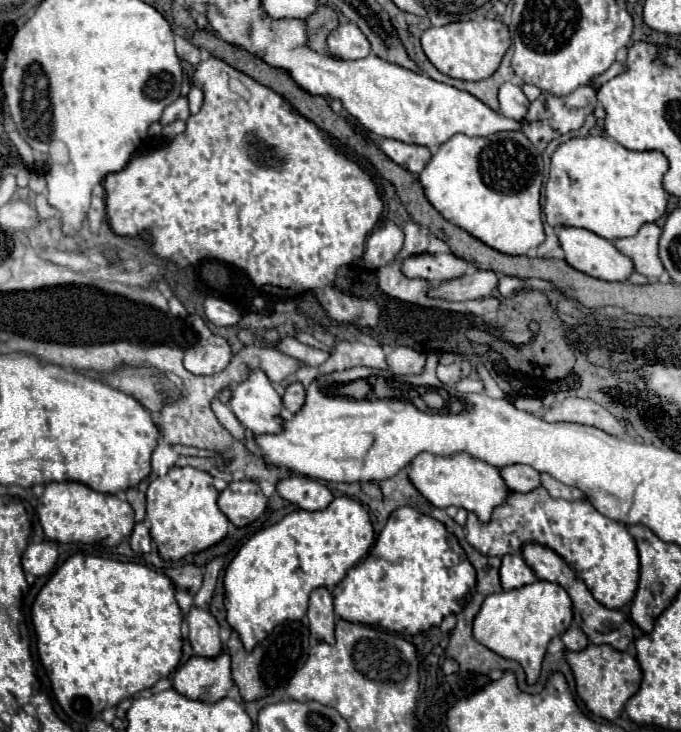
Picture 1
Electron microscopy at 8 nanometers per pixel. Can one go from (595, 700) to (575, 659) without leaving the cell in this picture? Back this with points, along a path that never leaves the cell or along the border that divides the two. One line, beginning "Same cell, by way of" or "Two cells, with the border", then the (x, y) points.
Same cell, by way of (597, 696)

